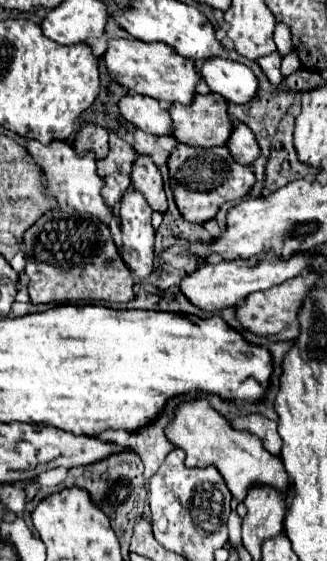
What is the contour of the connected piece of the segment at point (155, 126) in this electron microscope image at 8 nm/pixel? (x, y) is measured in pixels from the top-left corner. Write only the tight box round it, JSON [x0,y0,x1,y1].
[118,93,172,135]

